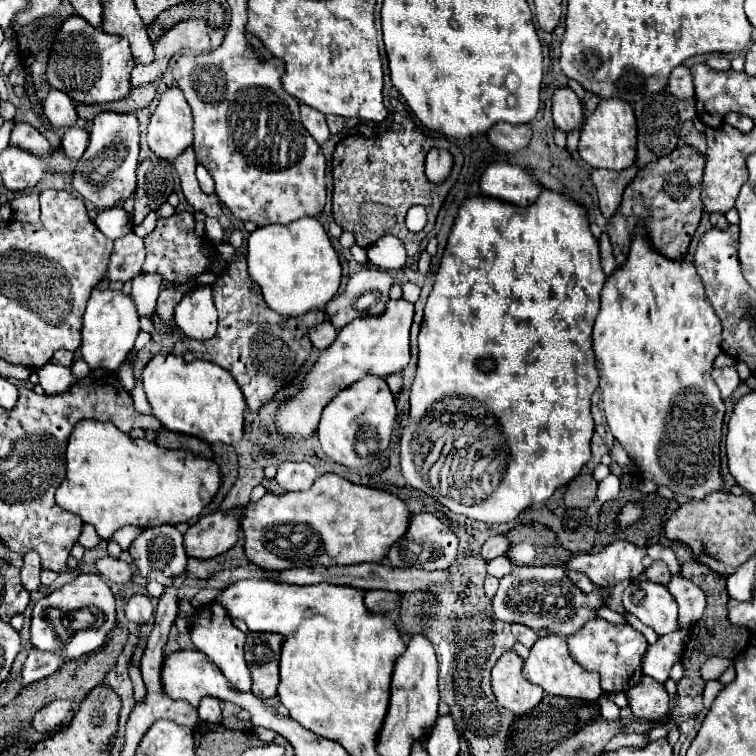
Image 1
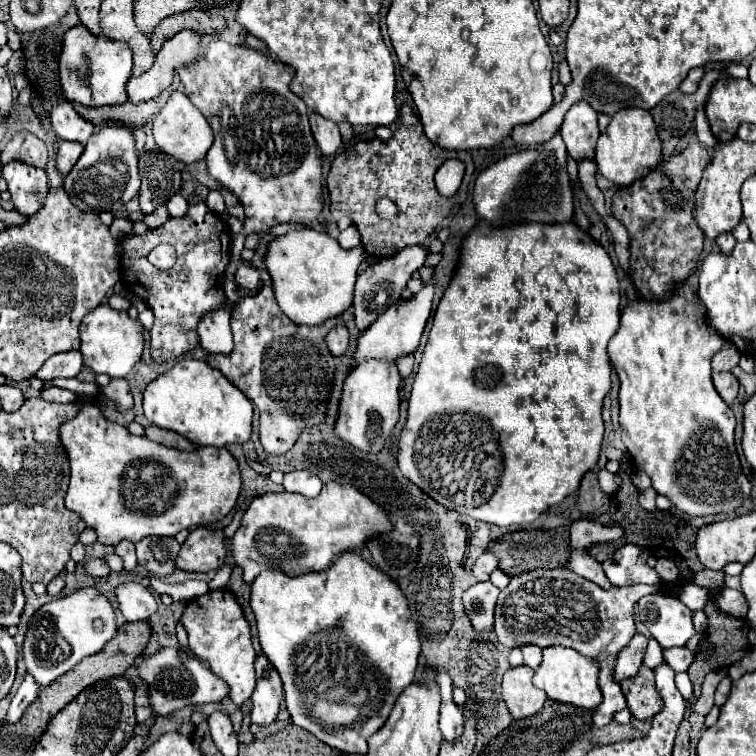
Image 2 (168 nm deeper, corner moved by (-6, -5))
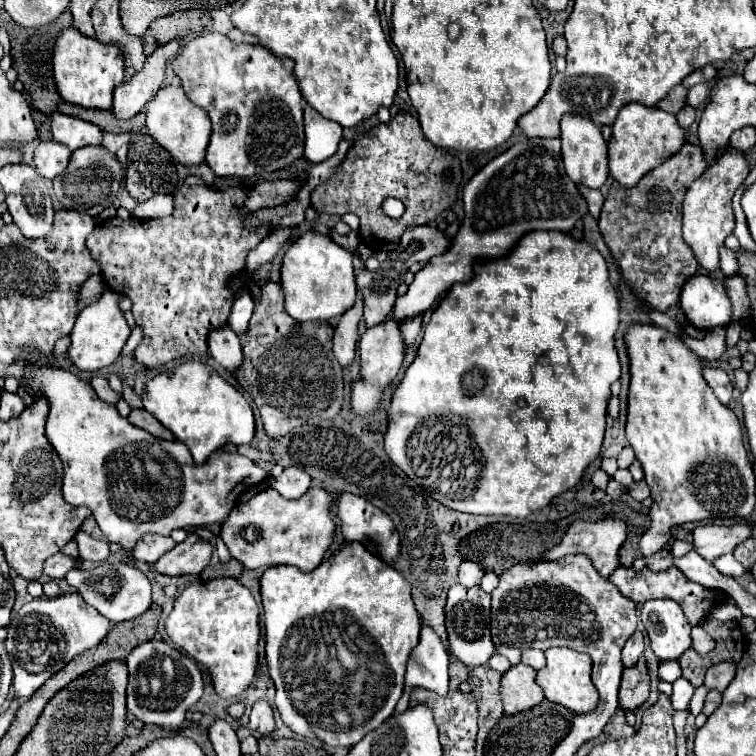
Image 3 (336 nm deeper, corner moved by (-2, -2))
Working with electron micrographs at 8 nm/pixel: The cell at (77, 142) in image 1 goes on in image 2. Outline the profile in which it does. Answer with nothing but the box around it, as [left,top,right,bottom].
[56,141,84,175]

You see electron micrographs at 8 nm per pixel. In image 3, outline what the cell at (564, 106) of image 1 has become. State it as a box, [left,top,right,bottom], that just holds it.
[562,114,608,188]

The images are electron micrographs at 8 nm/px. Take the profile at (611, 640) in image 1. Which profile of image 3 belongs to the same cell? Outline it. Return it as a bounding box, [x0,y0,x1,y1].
[622,630,644,668]

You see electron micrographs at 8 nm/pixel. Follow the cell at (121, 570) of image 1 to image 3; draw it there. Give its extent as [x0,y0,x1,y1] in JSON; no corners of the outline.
[44,552,78,580]

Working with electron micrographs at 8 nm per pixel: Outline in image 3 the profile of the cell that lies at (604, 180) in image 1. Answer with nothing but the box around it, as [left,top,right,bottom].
[676,106,696,128]

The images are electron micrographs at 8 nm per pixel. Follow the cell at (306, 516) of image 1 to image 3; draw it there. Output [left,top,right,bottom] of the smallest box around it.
[220,488,336,572]

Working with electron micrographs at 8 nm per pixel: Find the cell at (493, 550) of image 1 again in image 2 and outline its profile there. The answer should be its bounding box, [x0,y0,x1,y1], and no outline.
[472,553,498,581]

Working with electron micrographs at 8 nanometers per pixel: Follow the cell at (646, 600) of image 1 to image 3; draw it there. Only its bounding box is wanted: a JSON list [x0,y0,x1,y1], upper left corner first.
[640,600,690,660]

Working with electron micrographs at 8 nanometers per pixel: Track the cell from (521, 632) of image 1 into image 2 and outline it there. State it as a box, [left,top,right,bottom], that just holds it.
[522,645,542,669]

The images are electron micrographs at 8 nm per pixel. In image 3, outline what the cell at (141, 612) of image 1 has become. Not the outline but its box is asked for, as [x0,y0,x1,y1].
[66,562,152,622]

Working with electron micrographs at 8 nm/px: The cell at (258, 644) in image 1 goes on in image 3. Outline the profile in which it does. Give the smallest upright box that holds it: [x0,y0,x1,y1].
[250,700,274,736]

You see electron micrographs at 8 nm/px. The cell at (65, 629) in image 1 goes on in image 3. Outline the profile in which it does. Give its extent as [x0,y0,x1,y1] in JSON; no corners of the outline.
[6,592,110,700]

